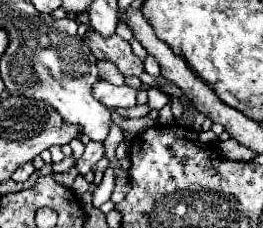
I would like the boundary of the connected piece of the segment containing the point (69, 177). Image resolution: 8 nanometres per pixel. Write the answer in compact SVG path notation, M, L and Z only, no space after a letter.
M76 164L65 173L54 174L55 180L62 184L65 187L71 188L75 178L79 175L78 170L76 169Z

